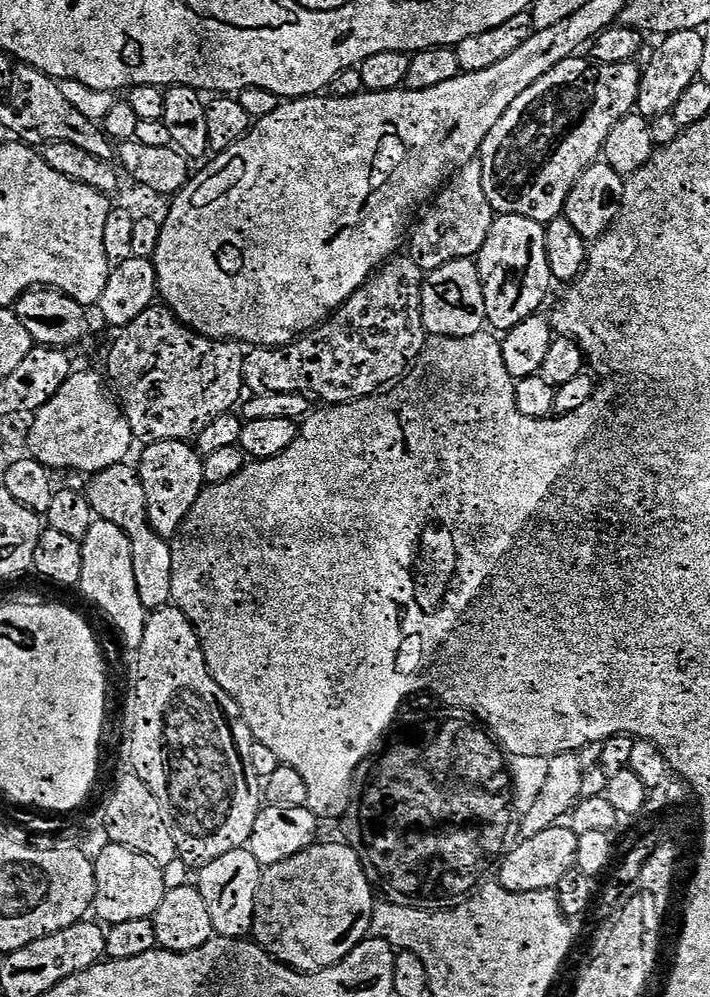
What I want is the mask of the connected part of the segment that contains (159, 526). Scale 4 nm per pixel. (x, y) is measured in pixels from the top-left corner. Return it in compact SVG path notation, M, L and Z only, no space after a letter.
M157 440L149 443L140 456L138 471L145 498L148 499L148 522L157 535L172 538L188 511L197 507L206 487L204 479L205 457L191 443L183 440Z

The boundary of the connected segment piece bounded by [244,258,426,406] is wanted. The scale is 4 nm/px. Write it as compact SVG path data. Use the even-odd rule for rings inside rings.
M411 258L387 261L368 281L337 308L319 328L305 332L295 342L281 344L278 348L253 347L244 358L244 382L252 394L269 392L302 392L325 405L350 404L353 400L365 400L367 396L379 396L395 389L396 384L408 372L408 367L420 356L426 333L422 322L422 290L426 273Z

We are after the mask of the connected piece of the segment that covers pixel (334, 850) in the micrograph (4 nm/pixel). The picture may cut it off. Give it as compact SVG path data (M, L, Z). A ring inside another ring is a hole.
M318 842L292 857L290 864L296 869L273 890L272 901L268 904L268 917L264 920L264 944L270 955L277 956L285 964L285 969L301 974L320 974L324 969L333 968L340 963L349 950L360 947L360 931L372 924L374 903L372 904L372 884L368 881L369 873L361 853L357 852L344 844Z

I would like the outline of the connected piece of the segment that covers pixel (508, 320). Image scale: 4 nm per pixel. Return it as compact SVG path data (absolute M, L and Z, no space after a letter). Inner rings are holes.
M497 215L492 221L492 233L480 251L478 267L488 324L496 327L500 334L507 333L509 328L541 311L540 303L554 281L545 225L521 216Z

